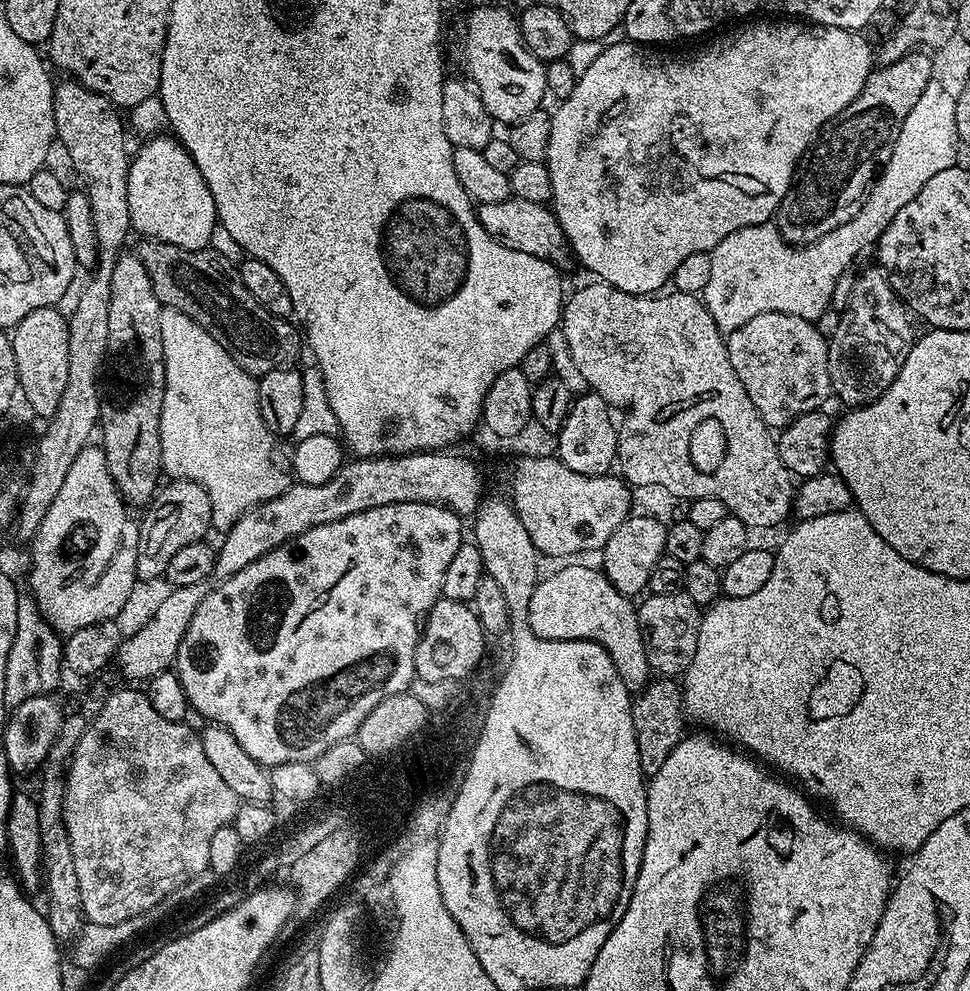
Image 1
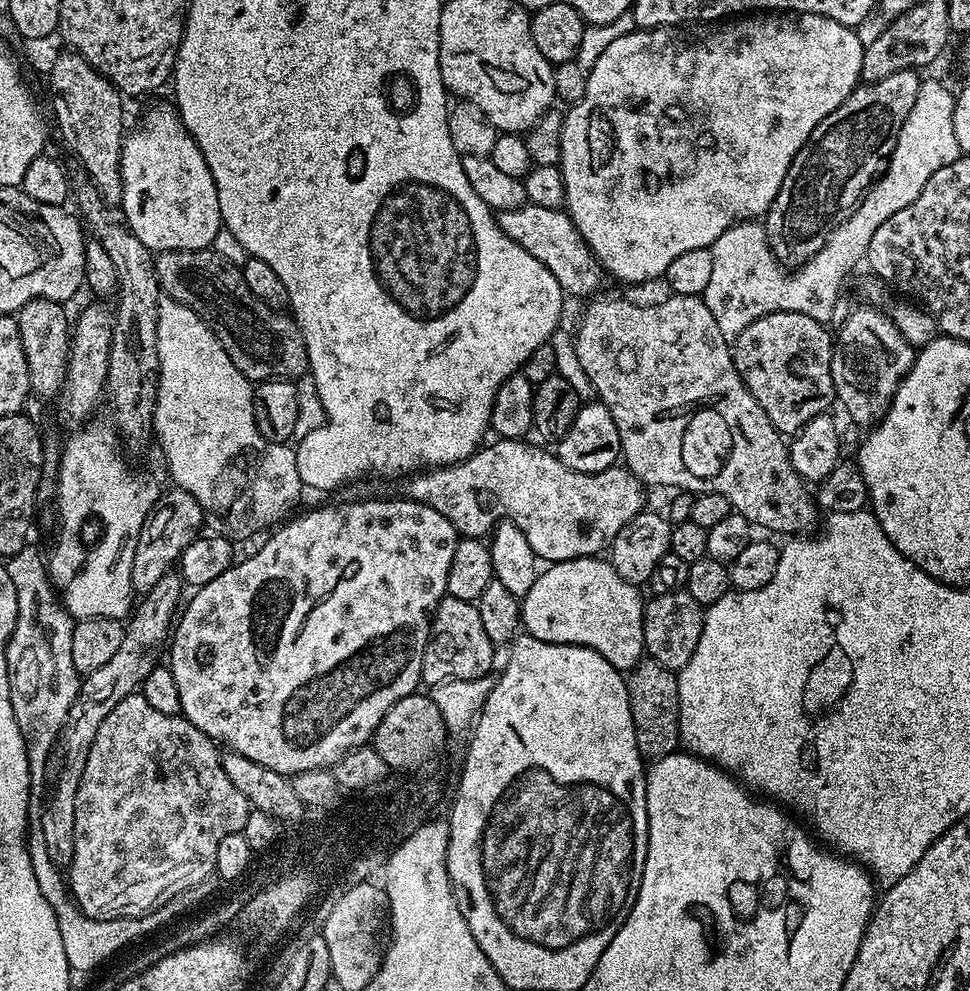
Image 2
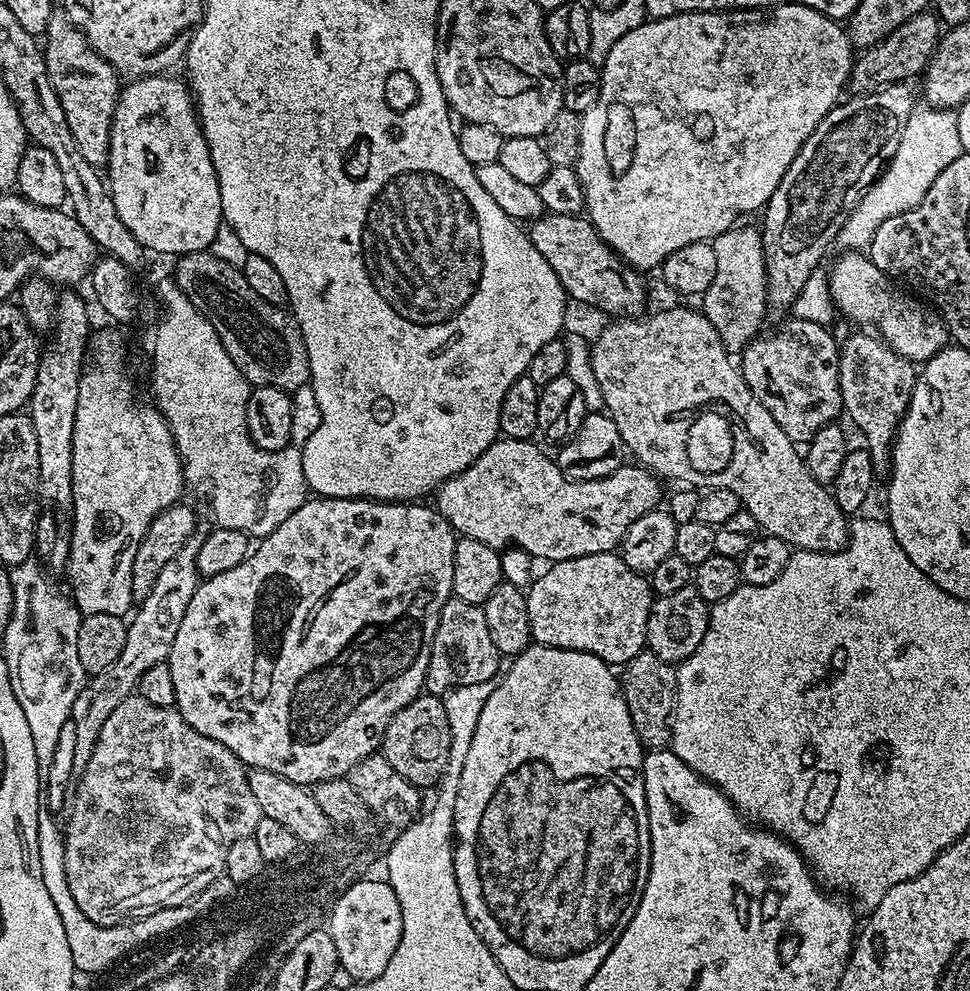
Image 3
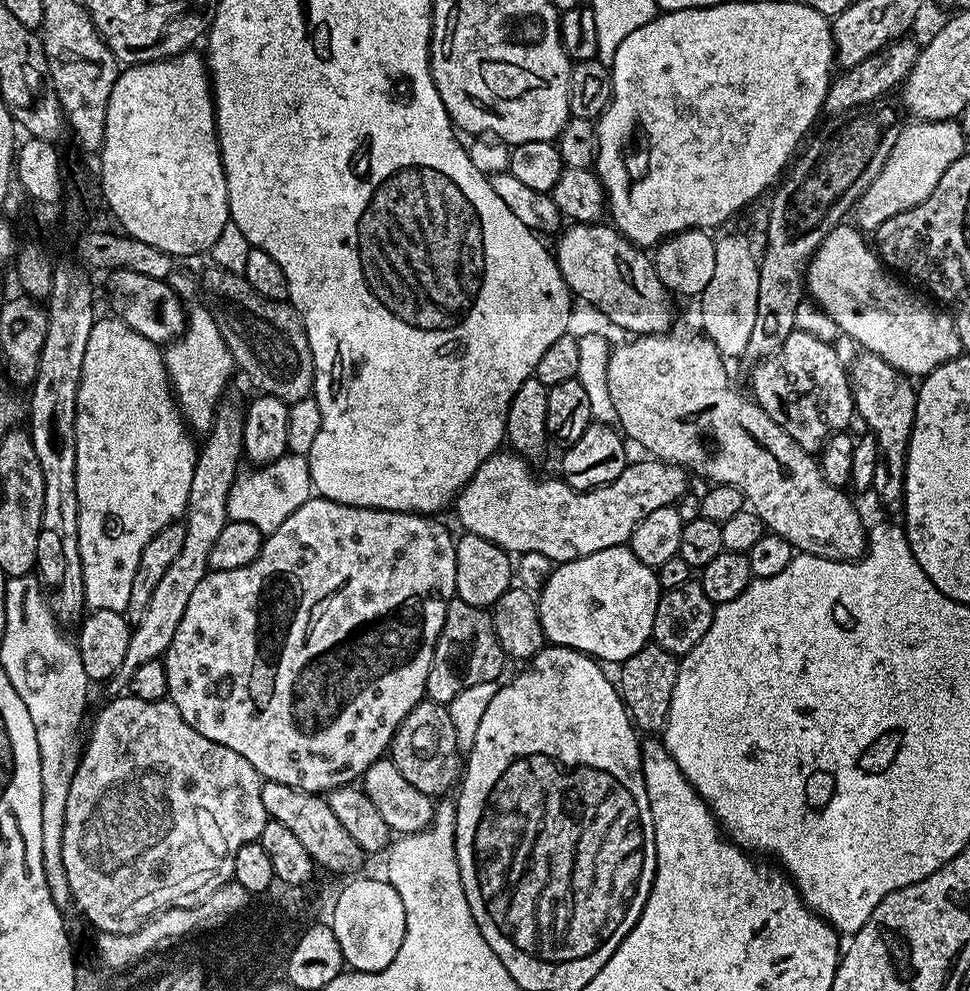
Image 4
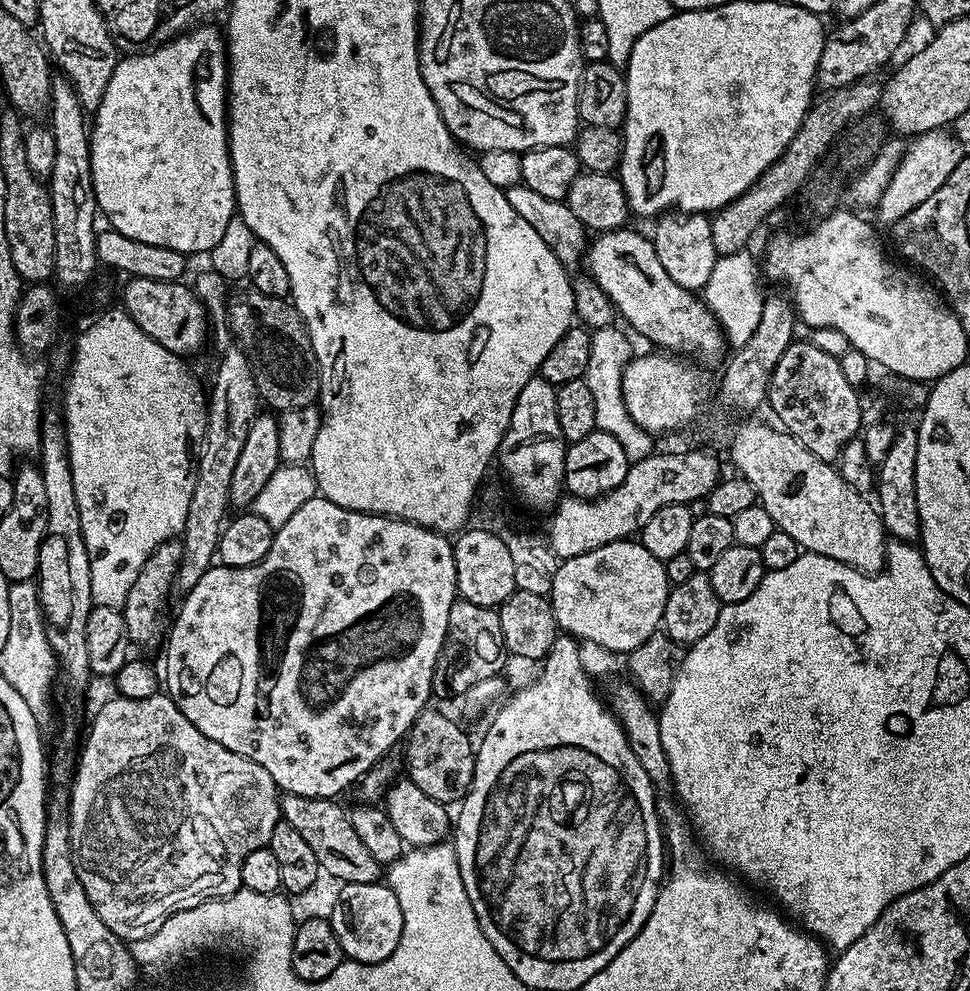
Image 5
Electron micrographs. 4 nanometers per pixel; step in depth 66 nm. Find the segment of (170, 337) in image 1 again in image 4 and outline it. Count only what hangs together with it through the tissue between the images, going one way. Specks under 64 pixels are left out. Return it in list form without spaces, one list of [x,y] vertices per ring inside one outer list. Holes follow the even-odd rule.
[[[176,270],[170,277],[170,283],[181,300],[187,302],[188,326],[177,340],[173,340],[163,349],[166,379],[172,386],[175,403],[180,405],[184,423],[193,433],[207,434],[212,429],[212,420],[216,416],[218,405],[225,399],[224,391],[228,388],[228,379],[234,373],[232,355],[222,338],[212,309],[197,299],[197,281]],[[286,454],[269,464],[259,465],[256,472],[241,471],[232,483],[228,498],[229,521],[248,522],[258,526],[258,530],[267,534],[278,530],[298,506],[313,499],[314,489],[310,478],[310,466],[307,455]]]

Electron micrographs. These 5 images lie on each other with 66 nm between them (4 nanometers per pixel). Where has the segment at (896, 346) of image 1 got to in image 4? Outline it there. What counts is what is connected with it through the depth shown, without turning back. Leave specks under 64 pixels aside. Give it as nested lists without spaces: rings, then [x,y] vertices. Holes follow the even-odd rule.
[[[861,351],[848,368],[848,381],[852,387],[855,415],[864,419],[869,433],[878,442],[878,466],[874,470],[871,495],[876,495],[890,511],[899,513],[904,507],[906,486],[906,454],[910,434],[916,417],[917,385],[890,362],[878,358],[878,354]]]

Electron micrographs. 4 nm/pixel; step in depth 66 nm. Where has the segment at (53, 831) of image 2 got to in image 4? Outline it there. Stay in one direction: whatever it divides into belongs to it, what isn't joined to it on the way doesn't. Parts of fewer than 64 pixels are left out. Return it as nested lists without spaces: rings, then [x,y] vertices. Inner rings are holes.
[[[221,403],[217,407],[212,429],[203,439],[204,448],[202,444],[196,458],[194,478],[188,483],[188,507],[182,520],[186,530],[186,542],[178,558],[170,562],[166,574],[162,574],[154,594],[150,594],[148,608],[139,613],[137,620],[140,621],[135,621],[130,647],[126,650],[122,666],[116,671],[115,683],[127,685],[138,666],[163,657],[174,638],[174,630],[178,630],[178,622],[182,622],[182,614],[186,614],[186,606],[194,595],[198,582],[202,582],[202,578],[210,571],[210,552],[218,534],[222,533],[229,522],[228,498],[240,468],[238,462],[242,460],[244,453],[244,413],[241,405],[228,403]]]

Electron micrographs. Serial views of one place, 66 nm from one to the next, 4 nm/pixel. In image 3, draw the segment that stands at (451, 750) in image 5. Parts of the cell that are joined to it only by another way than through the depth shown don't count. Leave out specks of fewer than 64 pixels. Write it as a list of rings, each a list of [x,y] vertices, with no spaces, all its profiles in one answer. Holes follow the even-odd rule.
[[[421,694],[413,698],[394,718],[390,718],[390,726],[386,726],[384,743],[382,745],[382,755],[402,778],[409,780],[414,787],[421,790],[431,789],[440,783],[440,776],[446,770],[446,758],[450,758],[450,722],[446,718],[446,706],[439,696]]]

